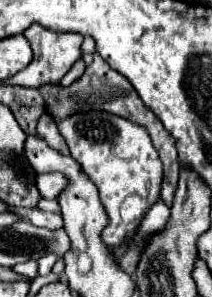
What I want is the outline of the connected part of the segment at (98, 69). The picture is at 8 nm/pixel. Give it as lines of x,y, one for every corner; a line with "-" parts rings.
94,54
94,60
90,66
86,66
82,78
78,78
74,84
70,86
60,86
60,84
46,84
38,88
48,104
50,114
58,120
64,120
76,112
90,112
90,110
104,110
116,116
122,116
126,120
132,120
140,126
144,126
160,154
160,160
164,164
164,180
162,180
162,200
172,206
172,198
174,198
174,190
176,190
176,182
178,182
178,172
180,172
180,164
178,164
178,154
176,154
176,142
172,138
172,134
168,134
168,130
164,130
162,122
152,114
152,110
148,110
144,106
144,102
140,100
140,96
136,94
134,86
128,82
128,78
124,78
122,74
118,74
116,70
112,70
98,54

